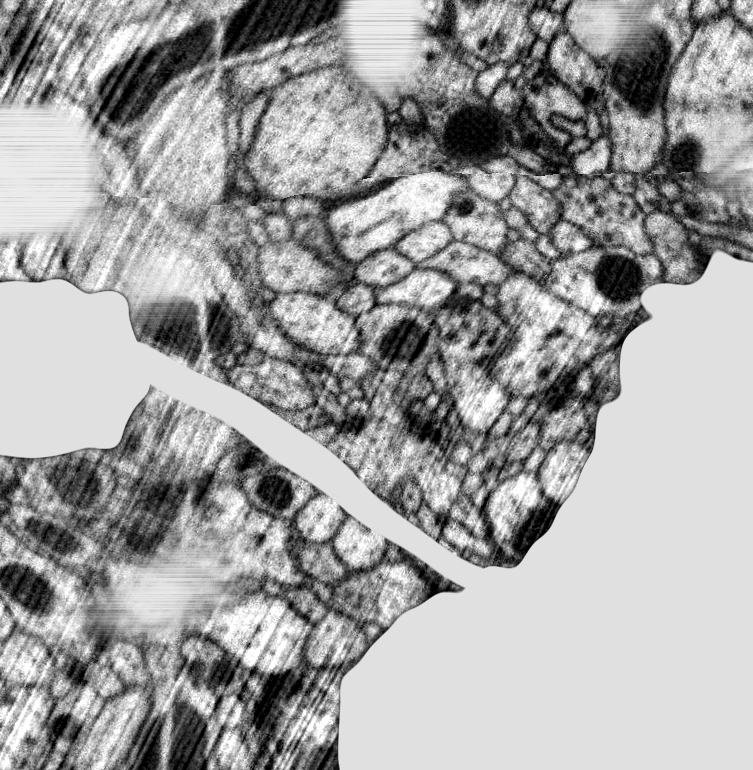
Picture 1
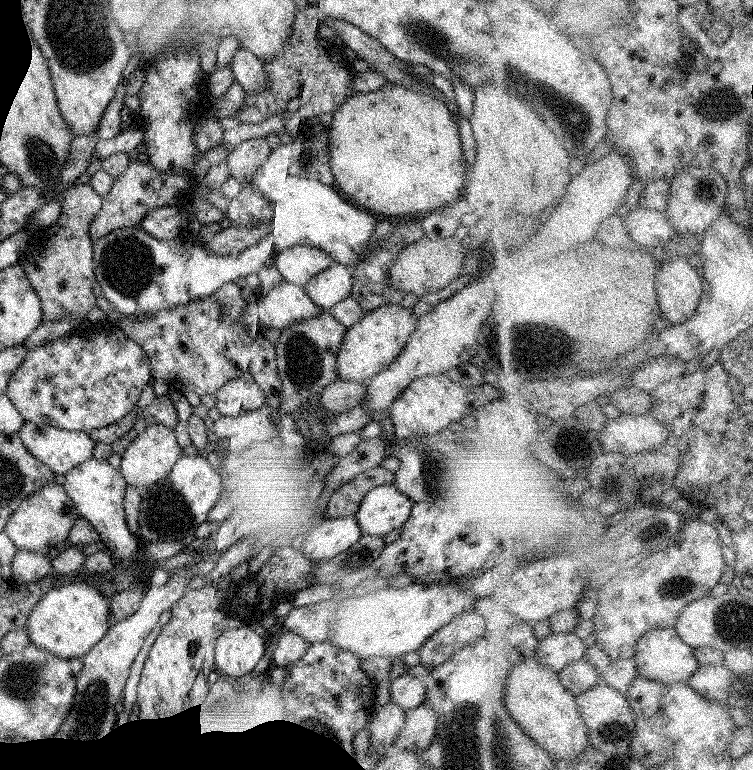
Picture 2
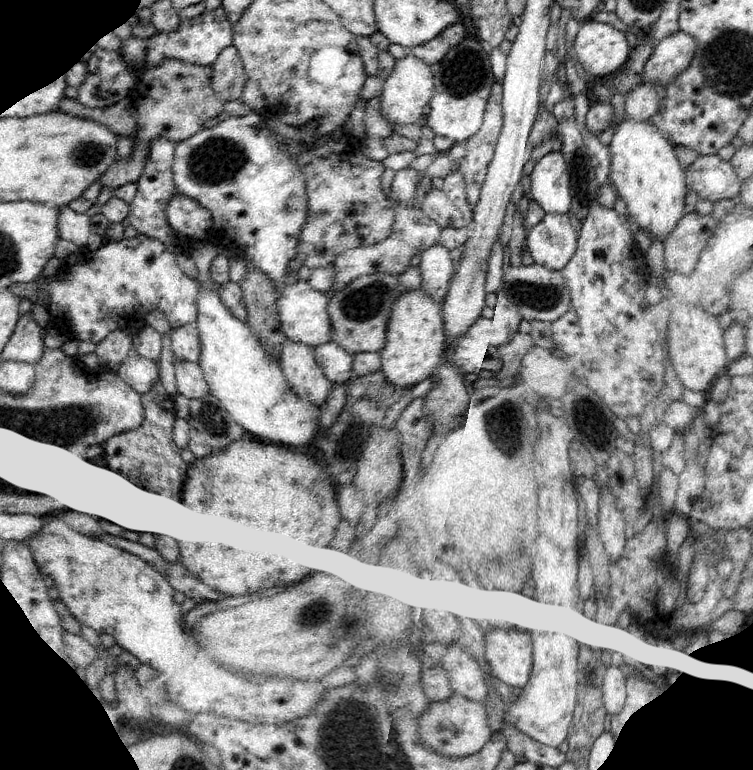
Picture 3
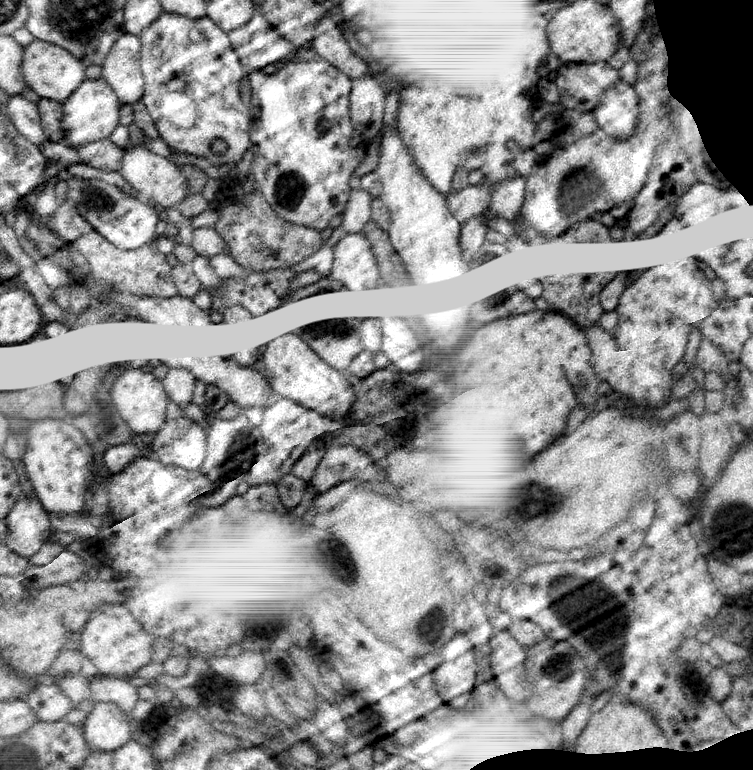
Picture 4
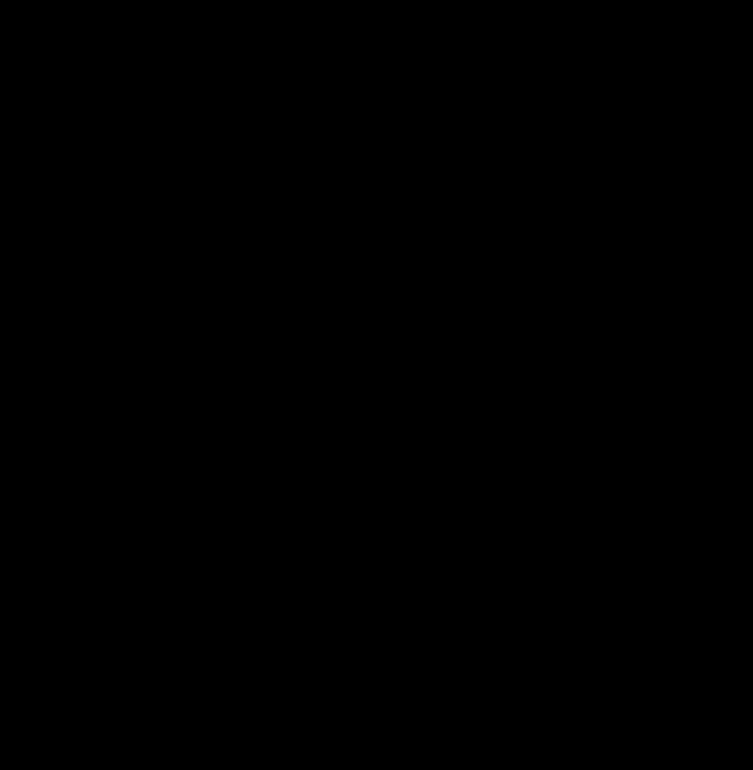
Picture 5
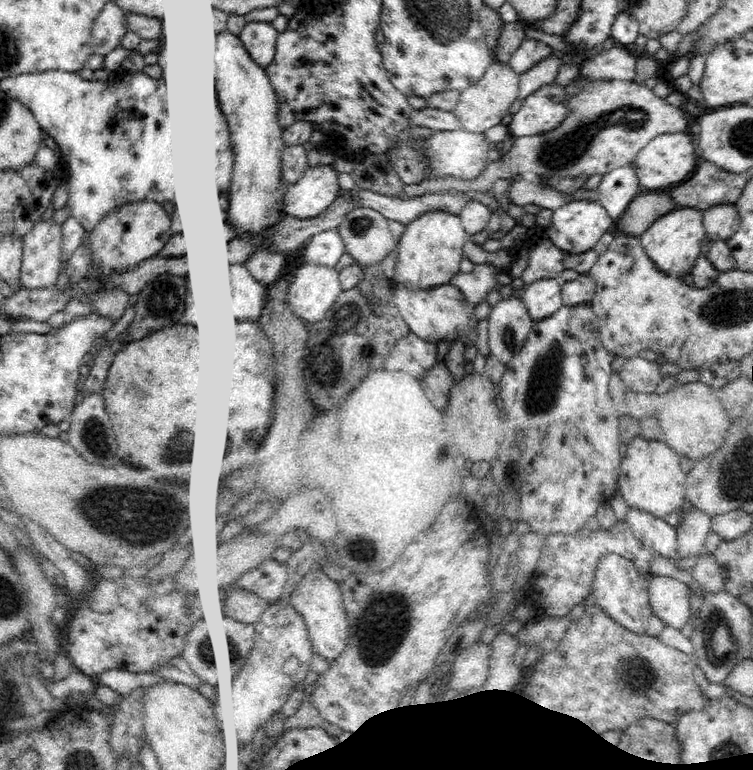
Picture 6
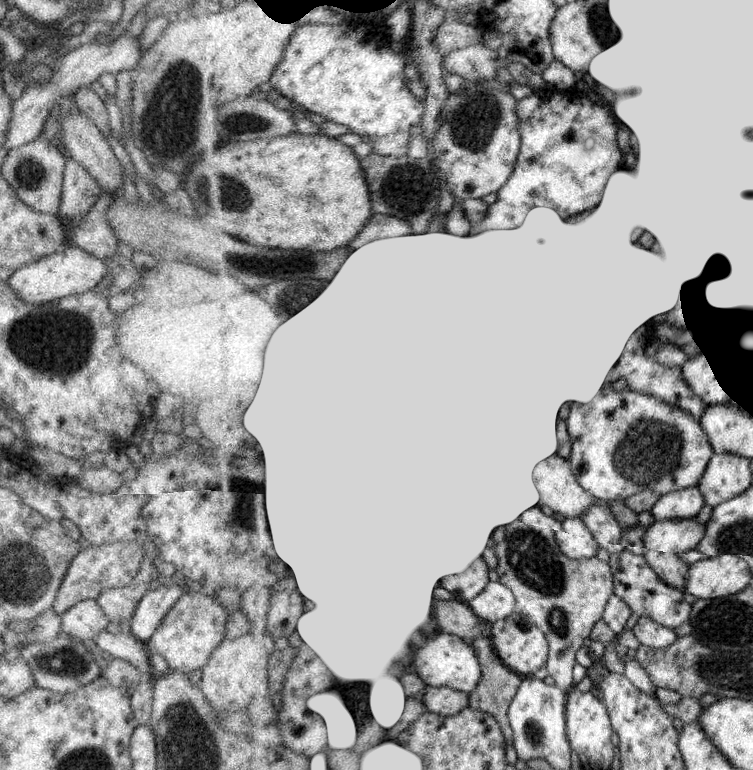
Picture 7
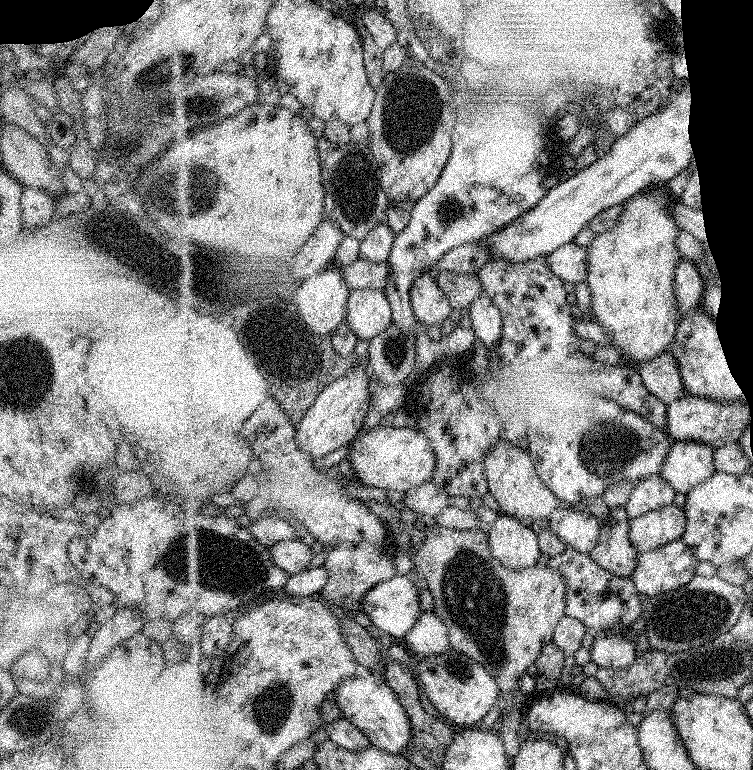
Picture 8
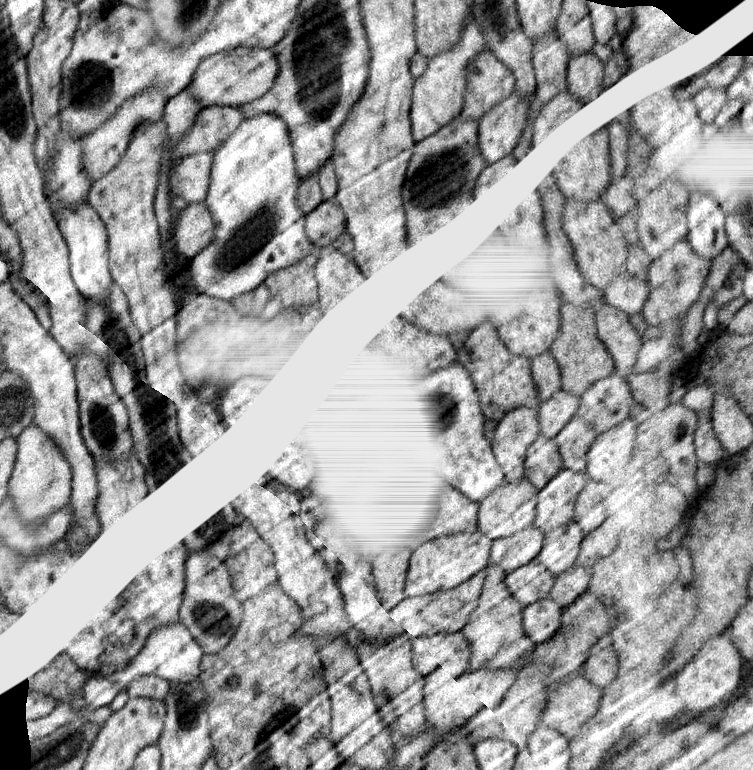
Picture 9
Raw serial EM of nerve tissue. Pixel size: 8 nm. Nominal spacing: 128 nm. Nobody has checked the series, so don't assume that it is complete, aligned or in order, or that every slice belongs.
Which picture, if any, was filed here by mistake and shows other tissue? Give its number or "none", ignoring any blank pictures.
9

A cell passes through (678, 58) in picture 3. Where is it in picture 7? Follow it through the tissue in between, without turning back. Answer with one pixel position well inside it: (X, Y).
(444, 701)

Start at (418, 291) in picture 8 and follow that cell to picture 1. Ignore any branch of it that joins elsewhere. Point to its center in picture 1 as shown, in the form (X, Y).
(428, 288)

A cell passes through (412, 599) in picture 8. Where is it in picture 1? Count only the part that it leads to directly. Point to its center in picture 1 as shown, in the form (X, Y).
(362, 545)

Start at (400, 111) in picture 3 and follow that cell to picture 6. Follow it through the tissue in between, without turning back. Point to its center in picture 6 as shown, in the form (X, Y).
(486, 102)

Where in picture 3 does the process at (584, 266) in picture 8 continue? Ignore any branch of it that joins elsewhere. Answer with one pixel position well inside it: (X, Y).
(185, 215)

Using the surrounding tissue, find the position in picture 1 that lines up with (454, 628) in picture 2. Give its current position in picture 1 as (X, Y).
(209, 641)

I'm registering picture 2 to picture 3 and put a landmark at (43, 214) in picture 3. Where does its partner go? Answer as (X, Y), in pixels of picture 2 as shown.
(78, 103)

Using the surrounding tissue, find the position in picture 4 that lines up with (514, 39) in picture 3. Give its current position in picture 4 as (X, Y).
(30, 215)

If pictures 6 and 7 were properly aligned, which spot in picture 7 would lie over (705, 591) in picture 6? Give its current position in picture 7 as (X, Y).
(94, 662)

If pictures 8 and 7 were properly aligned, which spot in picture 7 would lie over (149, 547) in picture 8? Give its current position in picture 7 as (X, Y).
(215, 496)

